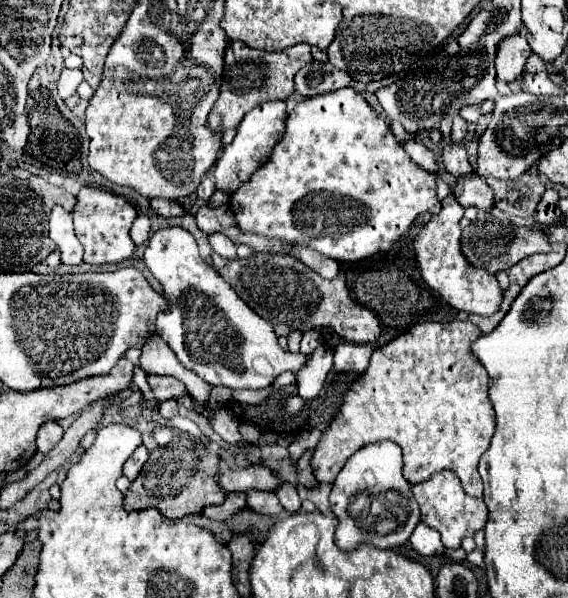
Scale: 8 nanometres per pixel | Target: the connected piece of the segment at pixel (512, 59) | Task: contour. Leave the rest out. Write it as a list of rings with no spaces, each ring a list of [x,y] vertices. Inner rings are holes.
[[[523,35],[509,37],[509,41],[503,41],[501,49],[497,51],[497,79],[503,83],[511,83],[523,75],[523,67],[531,55],[531,47],[525,41]]]

